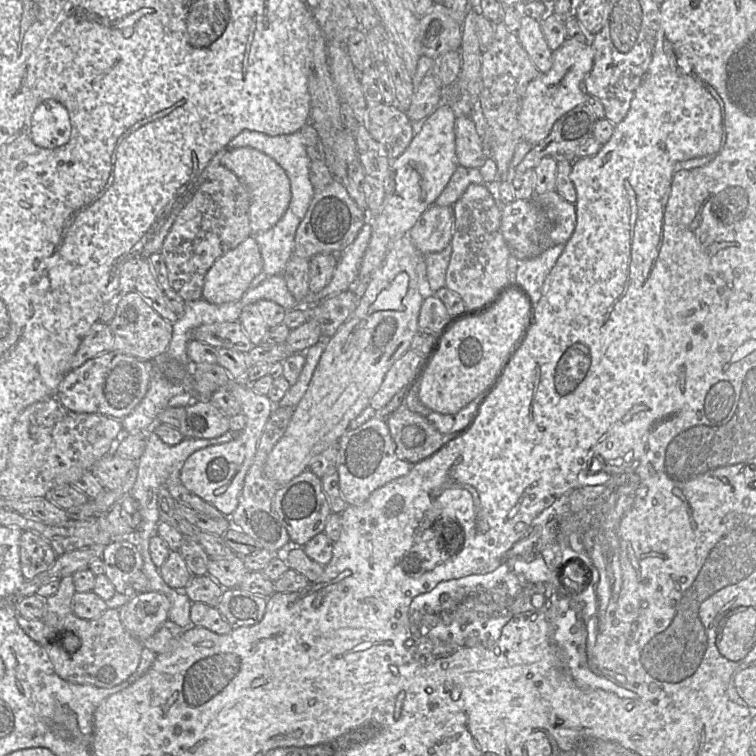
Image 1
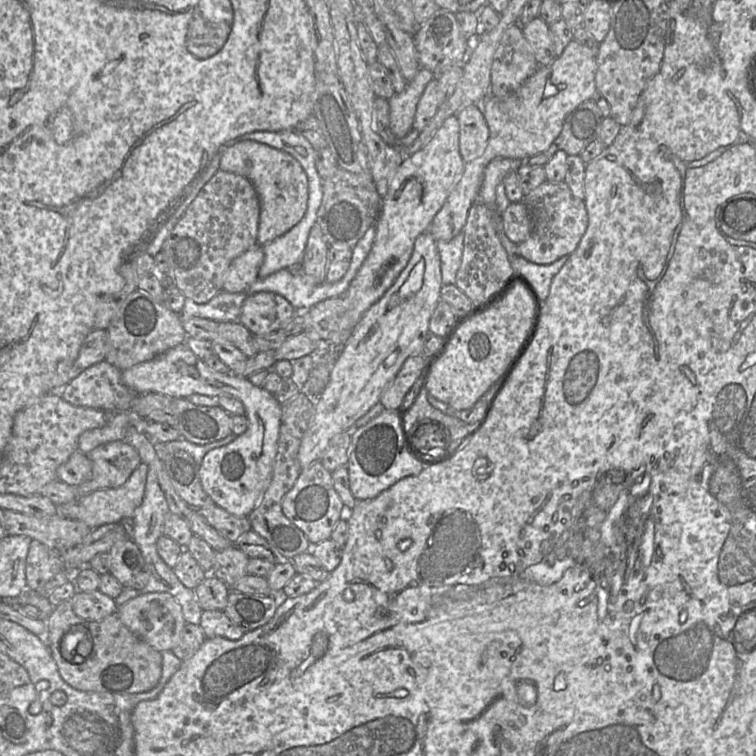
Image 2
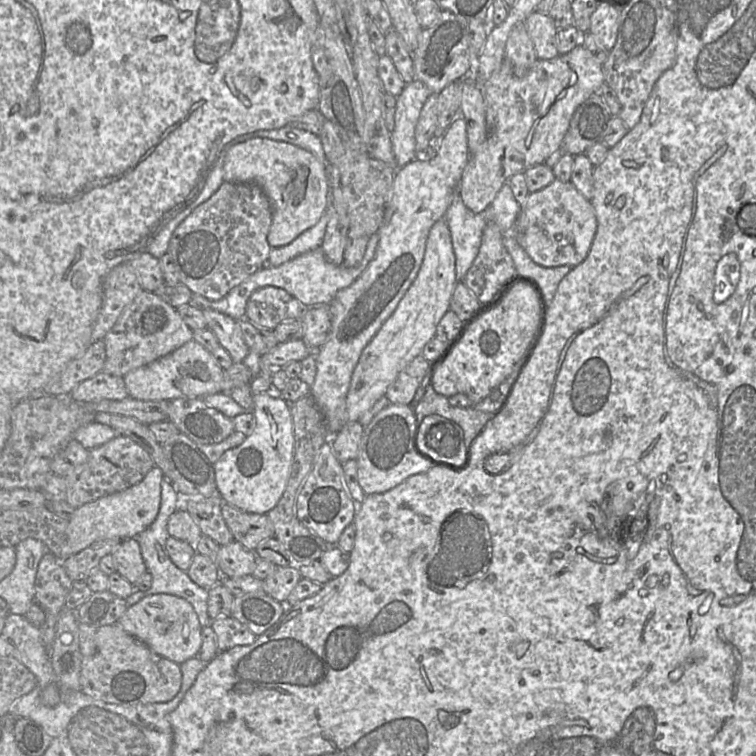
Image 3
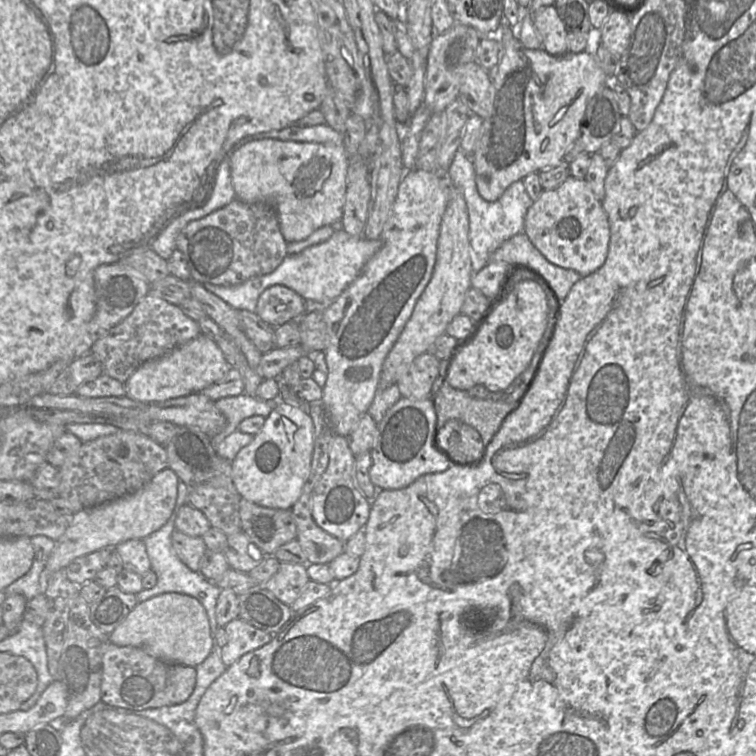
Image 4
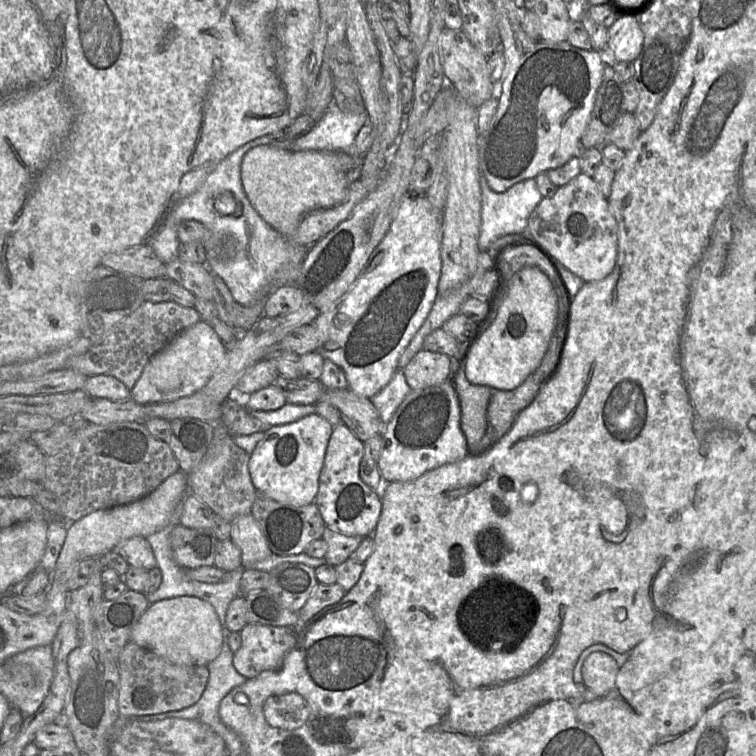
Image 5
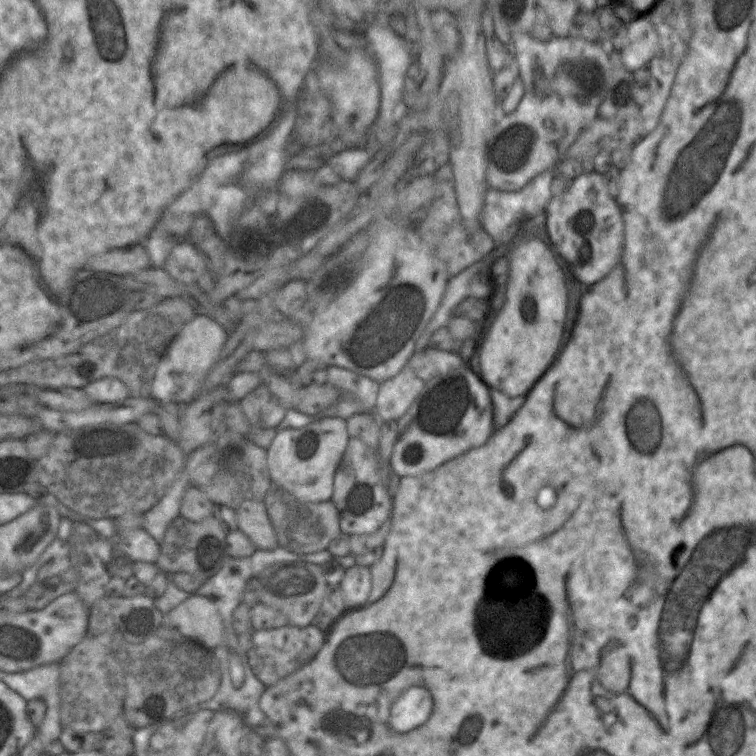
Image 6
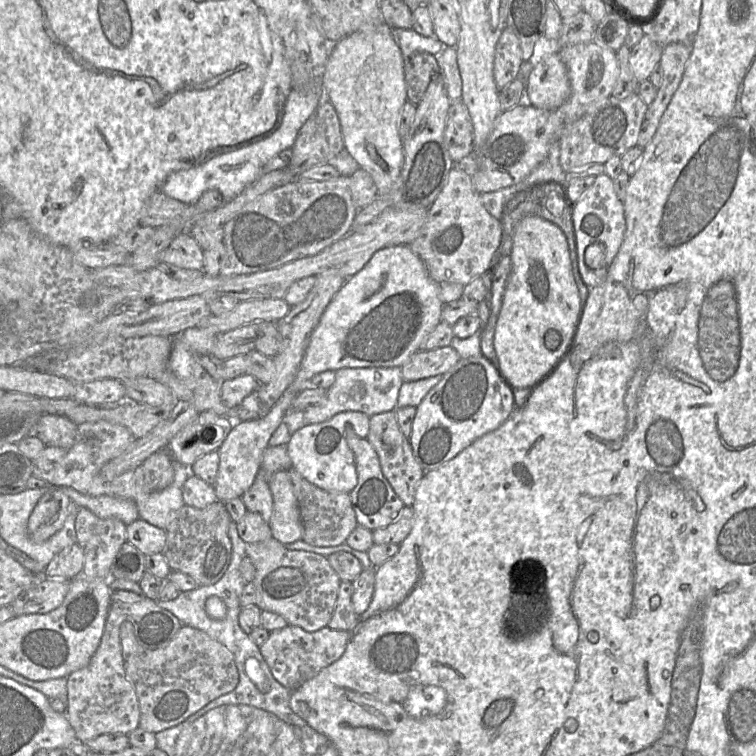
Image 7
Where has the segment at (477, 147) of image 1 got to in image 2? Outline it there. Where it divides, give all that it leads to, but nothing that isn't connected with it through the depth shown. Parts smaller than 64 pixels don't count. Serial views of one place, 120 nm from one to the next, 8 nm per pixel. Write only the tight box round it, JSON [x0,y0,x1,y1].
[457,104,489,163]

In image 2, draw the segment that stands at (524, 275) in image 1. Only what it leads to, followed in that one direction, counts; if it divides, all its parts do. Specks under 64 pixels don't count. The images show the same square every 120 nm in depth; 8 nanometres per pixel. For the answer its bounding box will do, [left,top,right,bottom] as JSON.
[511,255,569,302]

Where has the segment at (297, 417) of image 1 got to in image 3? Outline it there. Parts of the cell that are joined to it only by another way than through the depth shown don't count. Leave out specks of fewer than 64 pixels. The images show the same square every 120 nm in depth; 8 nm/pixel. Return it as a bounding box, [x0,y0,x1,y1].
[346,218,458,423]

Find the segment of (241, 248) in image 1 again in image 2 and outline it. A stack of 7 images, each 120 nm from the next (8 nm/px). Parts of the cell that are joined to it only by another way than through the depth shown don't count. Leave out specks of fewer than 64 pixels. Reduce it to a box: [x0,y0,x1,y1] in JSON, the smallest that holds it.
[222,243,264,293]

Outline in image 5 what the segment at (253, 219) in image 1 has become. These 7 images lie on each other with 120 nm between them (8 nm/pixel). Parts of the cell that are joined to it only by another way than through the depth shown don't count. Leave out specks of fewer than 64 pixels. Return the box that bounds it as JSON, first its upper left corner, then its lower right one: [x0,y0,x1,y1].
[241,123,374,238]

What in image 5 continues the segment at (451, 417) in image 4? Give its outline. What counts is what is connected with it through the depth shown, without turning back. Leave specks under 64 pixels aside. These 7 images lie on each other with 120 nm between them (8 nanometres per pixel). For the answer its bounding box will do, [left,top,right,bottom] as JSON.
[452,267,572,455]

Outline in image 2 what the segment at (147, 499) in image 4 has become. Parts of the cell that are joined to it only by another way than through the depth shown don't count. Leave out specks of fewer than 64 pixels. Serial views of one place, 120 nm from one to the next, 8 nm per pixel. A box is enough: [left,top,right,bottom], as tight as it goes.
[78,462,149,529]

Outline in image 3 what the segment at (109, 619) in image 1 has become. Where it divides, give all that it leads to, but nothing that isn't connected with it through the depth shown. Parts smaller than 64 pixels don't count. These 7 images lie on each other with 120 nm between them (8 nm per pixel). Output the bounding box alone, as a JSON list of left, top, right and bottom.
[79,623,182,706]

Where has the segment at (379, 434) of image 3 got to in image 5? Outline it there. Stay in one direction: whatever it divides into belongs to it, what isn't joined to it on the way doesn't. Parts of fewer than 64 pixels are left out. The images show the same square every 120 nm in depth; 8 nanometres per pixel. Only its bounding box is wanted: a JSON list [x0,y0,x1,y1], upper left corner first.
[379,380,468,482]

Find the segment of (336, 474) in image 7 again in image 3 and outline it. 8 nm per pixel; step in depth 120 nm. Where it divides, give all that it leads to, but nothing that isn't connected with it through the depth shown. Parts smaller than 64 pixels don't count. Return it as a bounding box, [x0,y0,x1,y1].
[214,390,294,514]

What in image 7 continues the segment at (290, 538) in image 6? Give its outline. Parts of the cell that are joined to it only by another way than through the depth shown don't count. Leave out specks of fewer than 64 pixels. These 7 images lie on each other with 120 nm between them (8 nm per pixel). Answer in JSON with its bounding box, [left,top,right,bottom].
[289,469,358,547]

